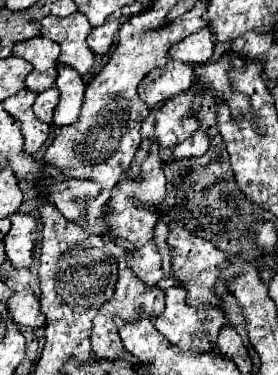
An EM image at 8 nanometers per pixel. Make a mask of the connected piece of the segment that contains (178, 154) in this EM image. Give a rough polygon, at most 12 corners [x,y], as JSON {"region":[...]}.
{"region":[[194,132],[172,150],[172,160],[198,158],[208,150],[208,136]]}

